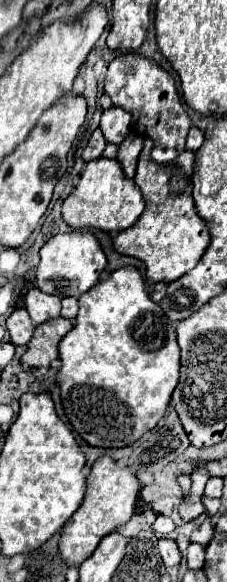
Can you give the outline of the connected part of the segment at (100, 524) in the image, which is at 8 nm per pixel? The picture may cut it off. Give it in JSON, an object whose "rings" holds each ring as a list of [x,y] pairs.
{"rings":[[[101,456],[87,476],[87,490],[81,508],[69,518],[69,522],[61,528],[59,554],[67,566],[79,566],[85,562],[103,536],[111,534],[115,528],[123,526],[135,514],[135,504],[139,498],[141,484],[137,476],[129,468],[119,468],[115,460],[109,456]]]}

